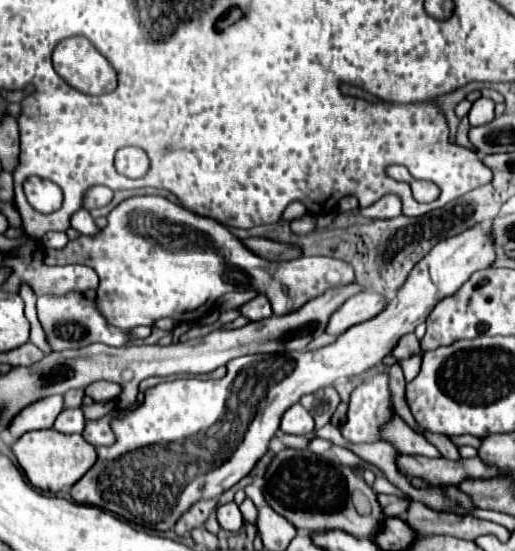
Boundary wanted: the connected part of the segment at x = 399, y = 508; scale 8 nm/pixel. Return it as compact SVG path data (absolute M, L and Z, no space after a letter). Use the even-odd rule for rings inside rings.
M379 495L379 503L387 517L403 517L407 513L411 501L403 499L403 497L395 497L395 495Z

